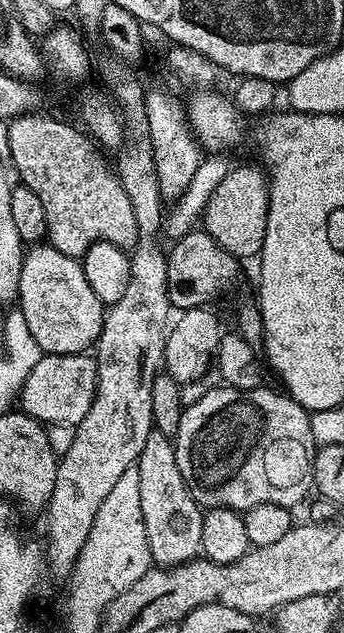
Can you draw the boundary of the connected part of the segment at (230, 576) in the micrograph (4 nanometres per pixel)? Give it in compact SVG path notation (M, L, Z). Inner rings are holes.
M309 521L302 525L292 526L285 537L280 537L273 545L264 547L252 547L236 563L213 563L206 557L196 557L189 563L182 563L175 568L152 569L141 577L141 581L135 583L141 595L149 593L149 599L169 593L169 591L181 591L183 595L183 611L190 609L191 605L204 607L210 603L220 603L229 609L237 609L241 613L252 617L260 617L268 611L274 613L285 606L289 601L297 601L297 597L313 597L314 595L327 595L325 587L325 535L309 535Z

